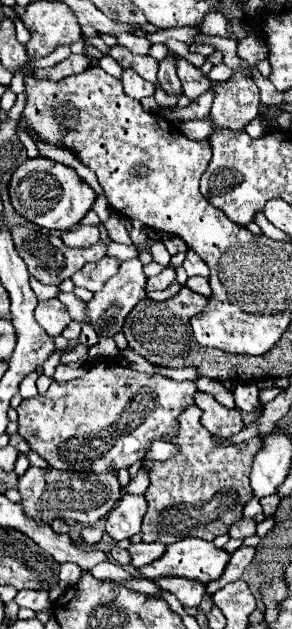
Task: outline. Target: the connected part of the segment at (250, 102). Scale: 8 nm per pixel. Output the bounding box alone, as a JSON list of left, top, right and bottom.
[212,70,260,132]

